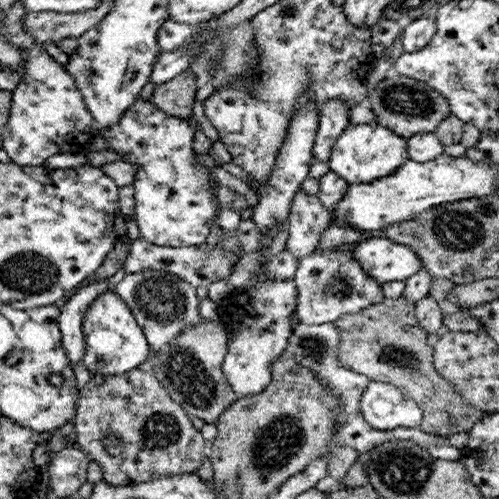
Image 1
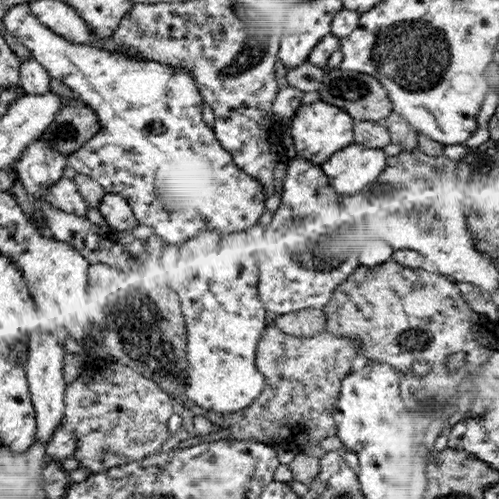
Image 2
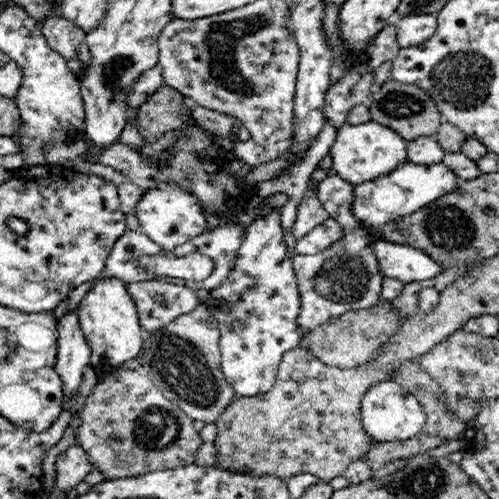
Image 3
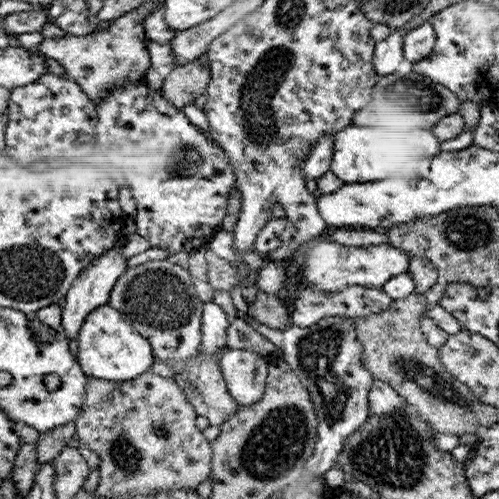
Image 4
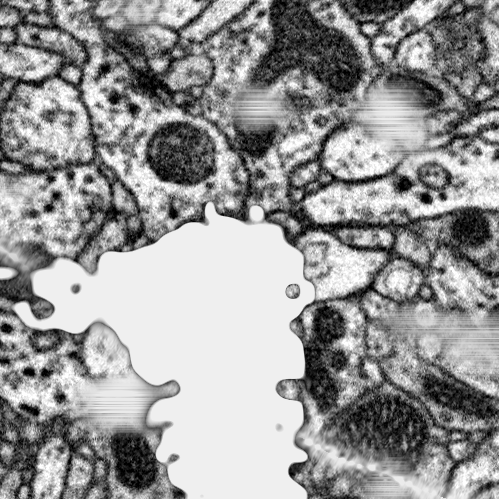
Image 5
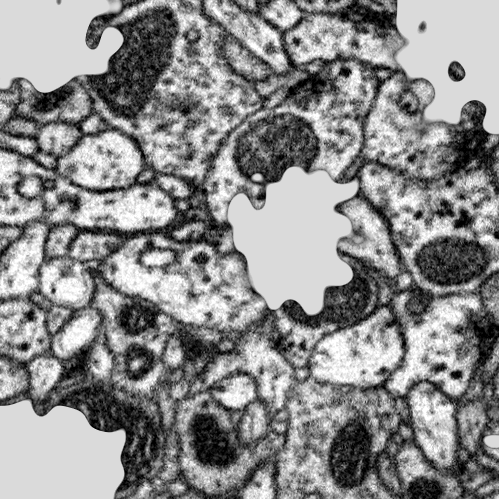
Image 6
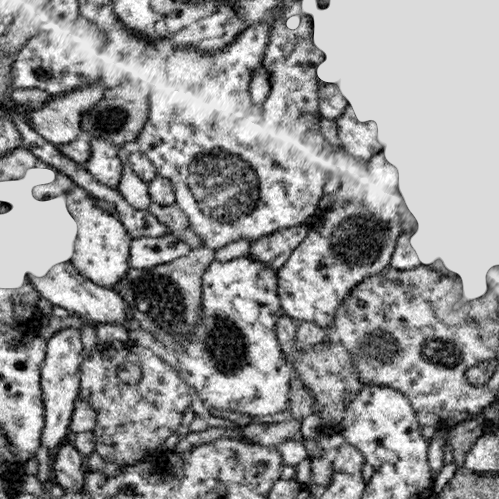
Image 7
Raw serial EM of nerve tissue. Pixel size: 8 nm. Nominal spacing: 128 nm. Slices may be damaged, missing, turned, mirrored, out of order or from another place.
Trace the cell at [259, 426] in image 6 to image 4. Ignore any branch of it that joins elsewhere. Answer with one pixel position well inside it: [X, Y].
[201, 377]

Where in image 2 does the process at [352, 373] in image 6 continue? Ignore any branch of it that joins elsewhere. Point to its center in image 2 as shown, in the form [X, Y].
[58, 276]

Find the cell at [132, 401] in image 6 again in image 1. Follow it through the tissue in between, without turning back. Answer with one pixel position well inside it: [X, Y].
[433, 496]

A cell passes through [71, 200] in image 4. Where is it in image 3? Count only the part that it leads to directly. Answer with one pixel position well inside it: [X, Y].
[75, 218]

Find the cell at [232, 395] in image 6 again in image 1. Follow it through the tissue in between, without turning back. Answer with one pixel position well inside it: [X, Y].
[259, 319]

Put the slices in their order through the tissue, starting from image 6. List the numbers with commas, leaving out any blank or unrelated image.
6, 5, 4, 1, 3, 2, 7

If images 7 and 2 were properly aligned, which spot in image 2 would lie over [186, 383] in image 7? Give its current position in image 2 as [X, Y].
[167, 394]

